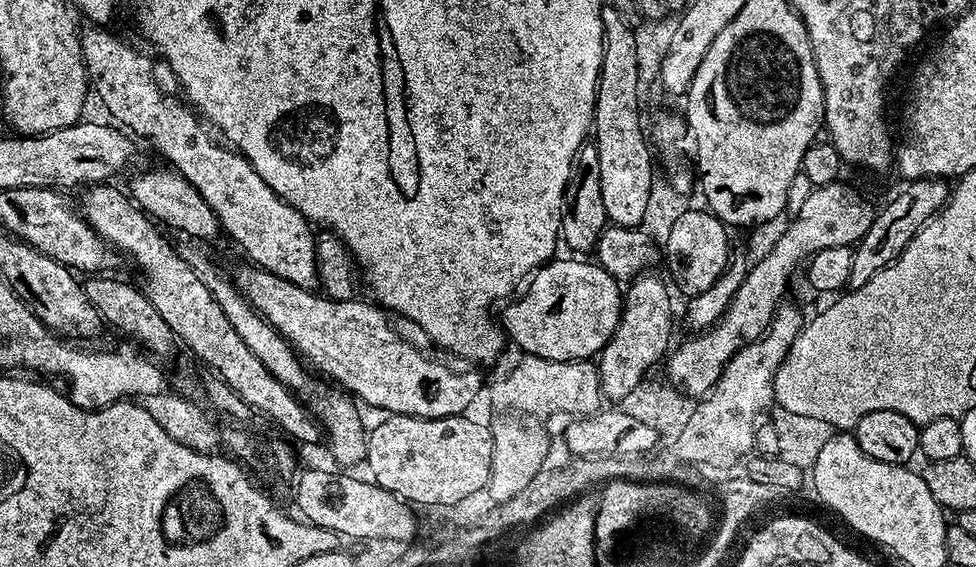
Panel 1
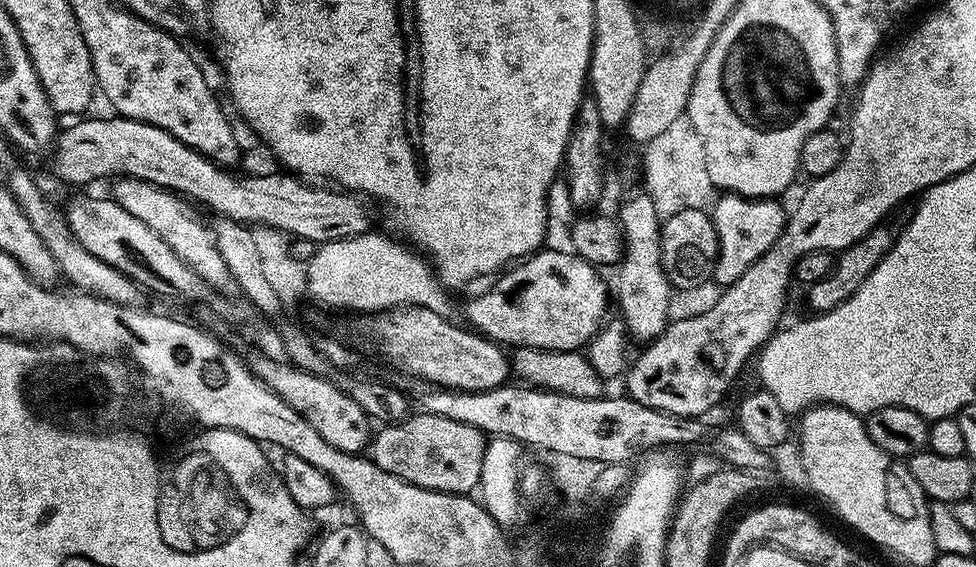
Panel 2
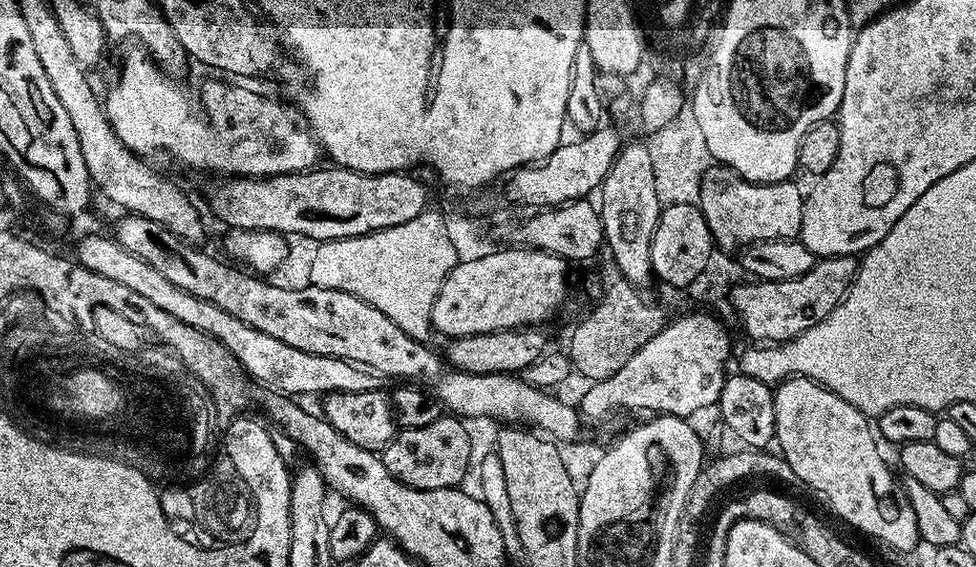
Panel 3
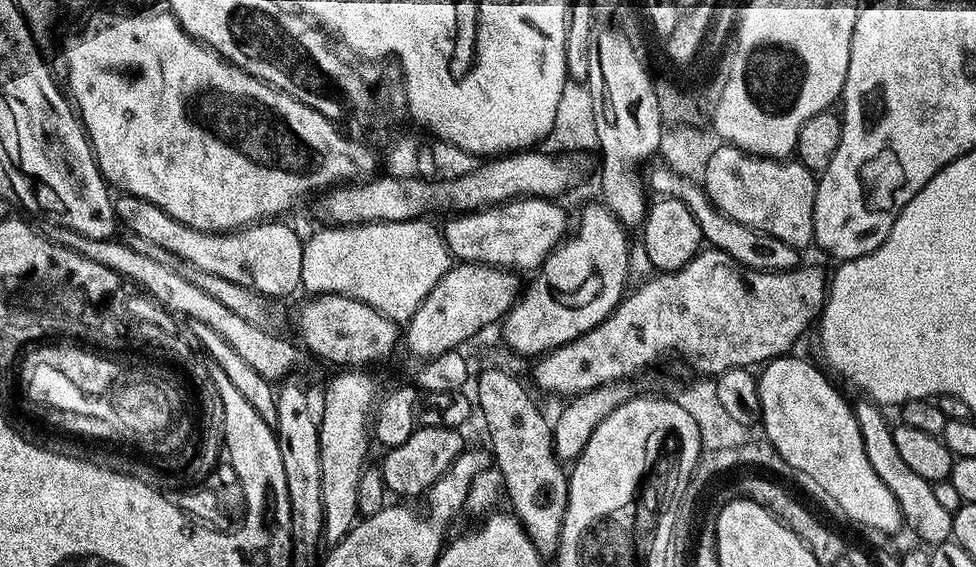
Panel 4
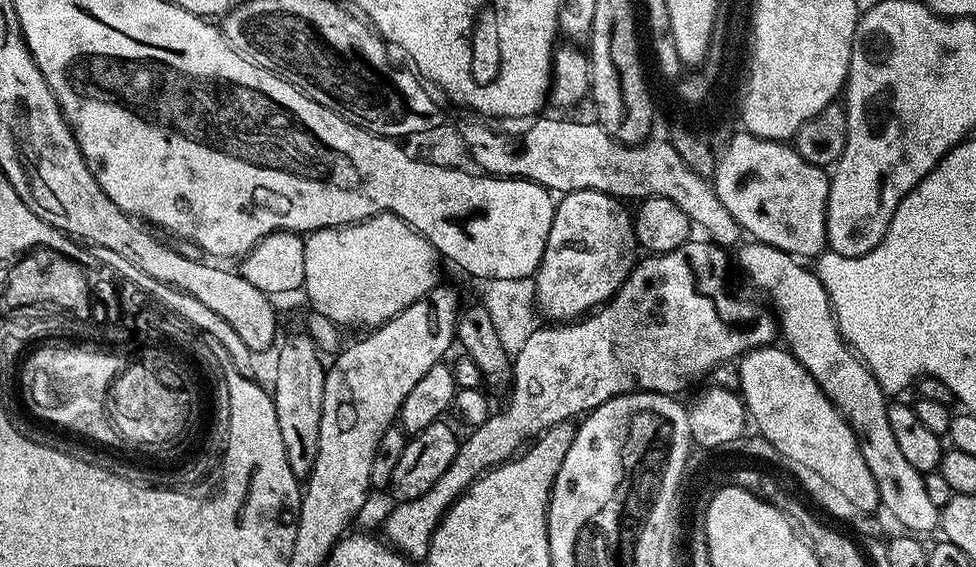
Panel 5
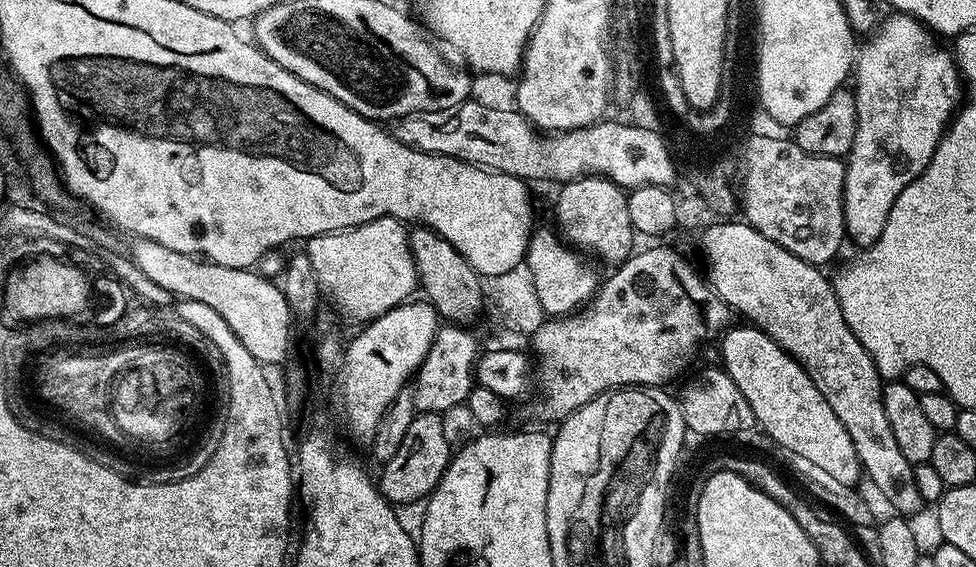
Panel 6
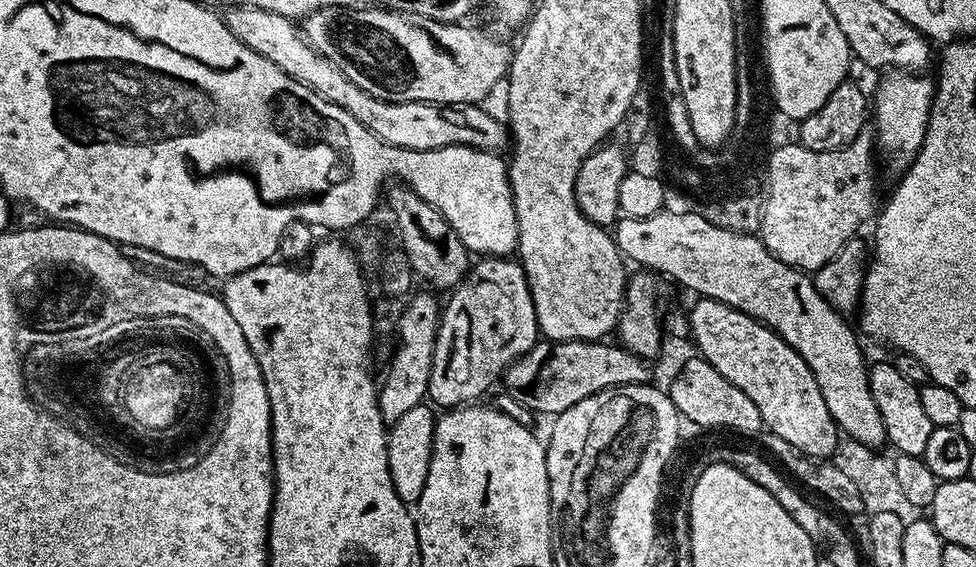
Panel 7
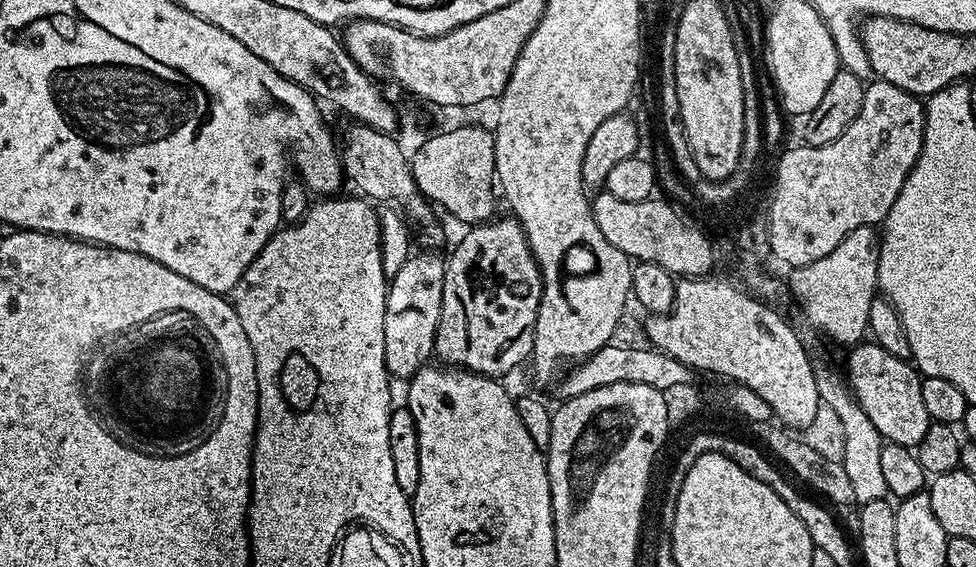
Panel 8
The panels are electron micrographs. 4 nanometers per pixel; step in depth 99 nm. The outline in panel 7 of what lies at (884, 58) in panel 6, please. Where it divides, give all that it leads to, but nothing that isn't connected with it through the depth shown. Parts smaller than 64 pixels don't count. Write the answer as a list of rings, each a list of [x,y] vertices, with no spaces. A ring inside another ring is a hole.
[[[888,70],[883,73],[874,96],[874,144],[884,155],[884,164],[895,174],[903,174],[916,161],[924,141],[928,116],[932,112],[933,77],[928,74]]]

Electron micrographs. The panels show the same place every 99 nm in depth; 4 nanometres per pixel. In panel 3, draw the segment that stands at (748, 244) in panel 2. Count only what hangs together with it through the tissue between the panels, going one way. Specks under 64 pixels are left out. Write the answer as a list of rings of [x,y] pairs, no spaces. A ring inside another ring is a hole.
[[[713,163],[702,174],[700,199],[698,201],[702,214],[706,218],[706,226],[710,226],[715,247],[725,253],[735,253],[743,249],[745,244],[762,242],[763,240],[791,240],[802,226],[802,210],[804,209],[805,193],[800,192],[791,179],[777,184],[755,184],[742,178],[733,168],[724,164]]]

